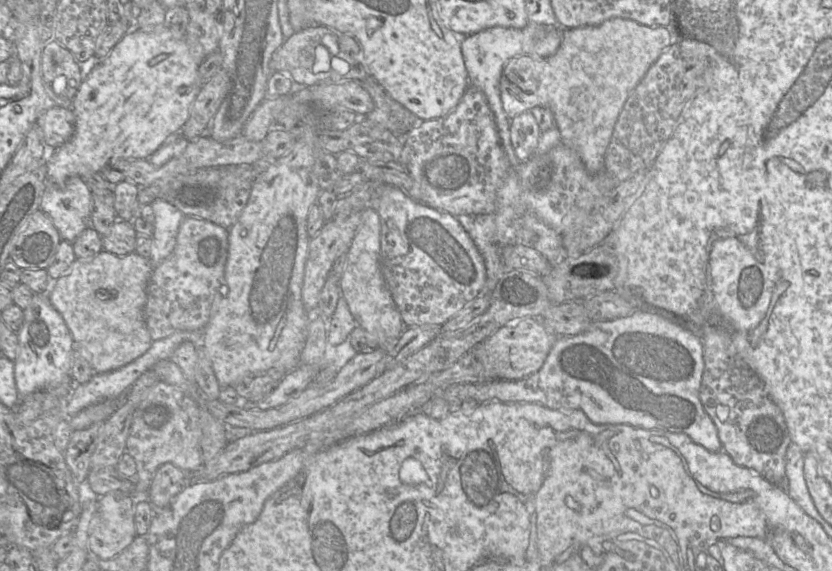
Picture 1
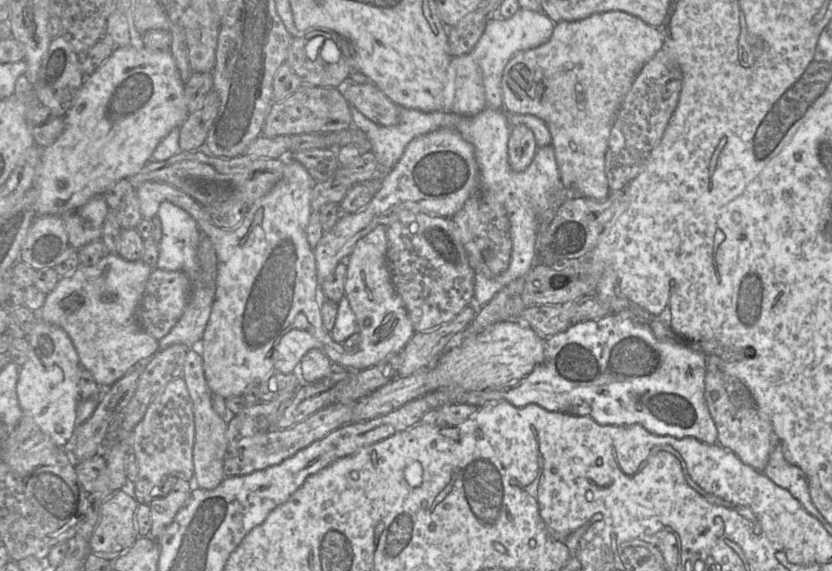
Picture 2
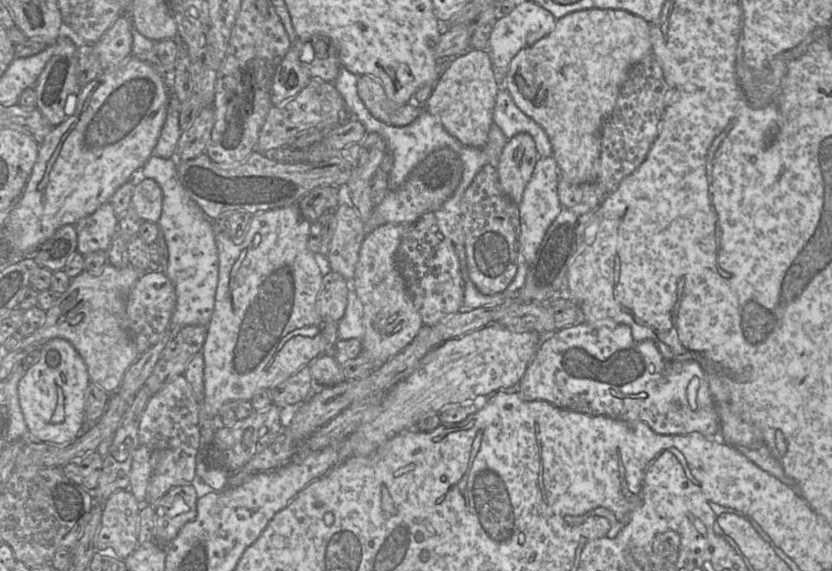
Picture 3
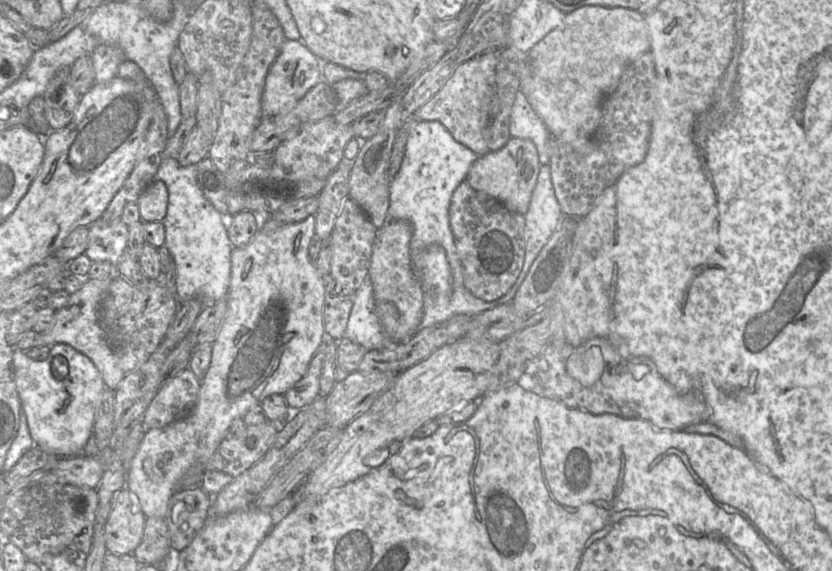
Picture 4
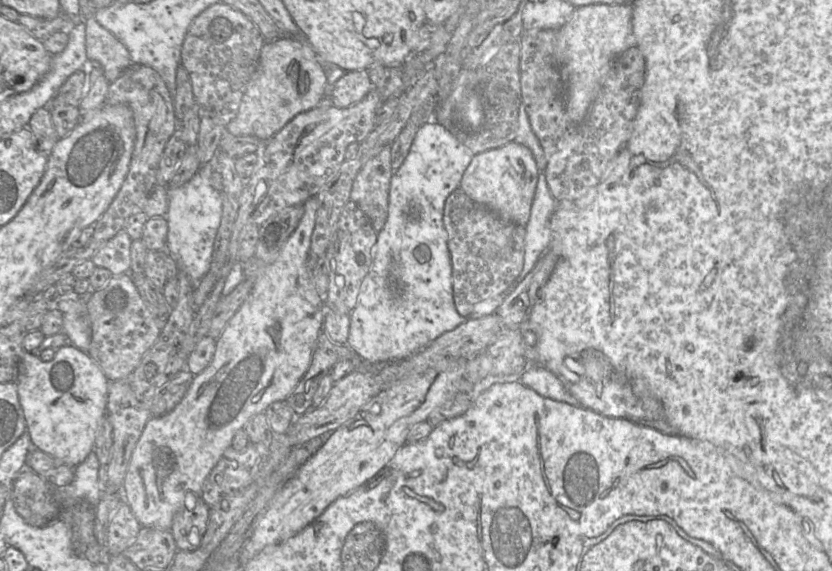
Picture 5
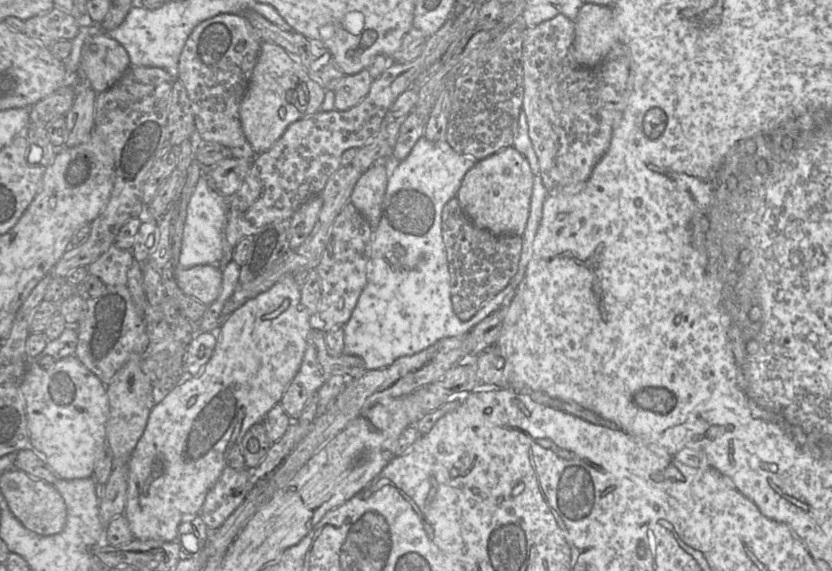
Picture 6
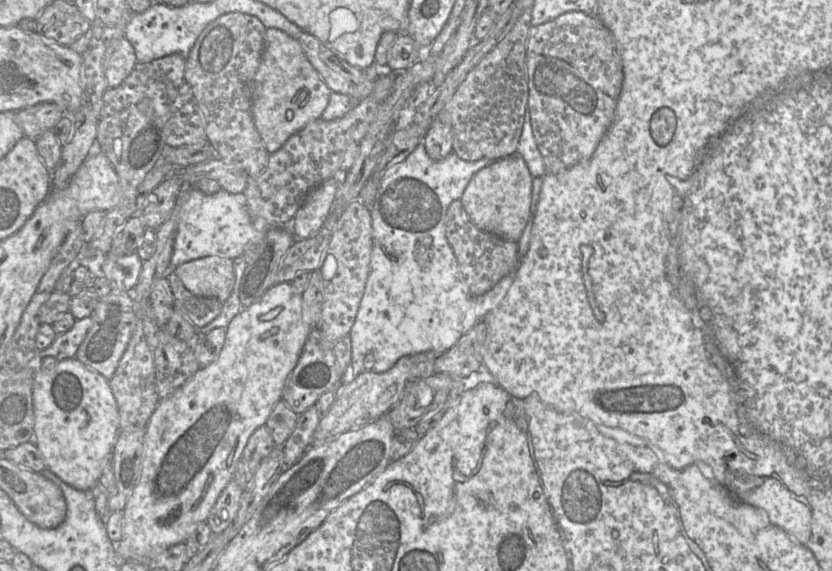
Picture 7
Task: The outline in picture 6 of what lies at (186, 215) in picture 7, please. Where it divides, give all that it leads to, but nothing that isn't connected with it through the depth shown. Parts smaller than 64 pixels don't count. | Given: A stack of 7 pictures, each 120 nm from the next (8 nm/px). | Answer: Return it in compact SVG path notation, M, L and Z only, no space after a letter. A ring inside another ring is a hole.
M203 169L187 206L179 266L191 268L197 265L219 264L223 257L223 238L226 236L227 223L228 199L217 189L212 190L208 186Z

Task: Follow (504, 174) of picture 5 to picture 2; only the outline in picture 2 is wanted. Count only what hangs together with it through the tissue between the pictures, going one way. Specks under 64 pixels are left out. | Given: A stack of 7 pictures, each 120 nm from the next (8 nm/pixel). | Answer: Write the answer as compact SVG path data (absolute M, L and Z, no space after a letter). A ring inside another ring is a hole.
M516 125L511 129L508 142L508 162L515 172L524 171L532 162L537 152L533 132L525 125Z

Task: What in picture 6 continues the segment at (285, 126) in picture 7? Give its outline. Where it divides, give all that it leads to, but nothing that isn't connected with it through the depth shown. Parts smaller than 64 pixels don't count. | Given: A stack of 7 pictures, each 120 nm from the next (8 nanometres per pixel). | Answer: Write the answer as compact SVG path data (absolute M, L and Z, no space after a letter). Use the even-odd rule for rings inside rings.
M263 41L239 109L244 135L256 154L269 150L290 124L317 113L325 91L282 46Z

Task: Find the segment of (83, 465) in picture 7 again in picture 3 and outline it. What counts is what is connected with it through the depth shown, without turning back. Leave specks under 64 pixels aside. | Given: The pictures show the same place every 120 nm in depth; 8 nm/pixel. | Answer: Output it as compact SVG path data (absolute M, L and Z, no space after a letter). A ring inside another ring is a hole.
M53 338L42 345L39 361L30 366L18 383L18 399L29 437L62 444L74 440L85 420L85 391L90 383L87 366L73 345Z

